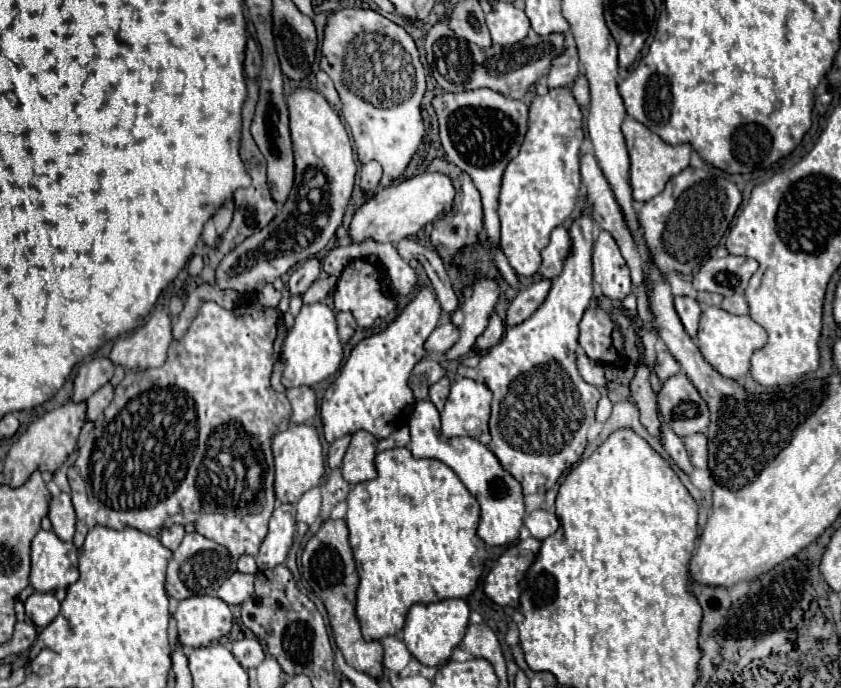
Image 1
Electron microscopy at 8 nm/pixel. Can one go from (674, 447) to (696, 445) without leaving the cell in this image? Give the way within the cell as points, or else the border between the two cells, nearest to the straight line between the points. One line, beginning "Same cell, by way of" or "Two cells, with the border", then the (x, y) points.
Two cells, with the border (683, 438), (686, 451), (688, 452), (688, 455), (690, 456), (690, 461), (692, 462), (692, 465), (696, 468), (696, 471)

